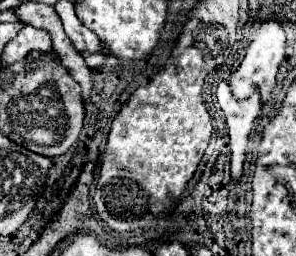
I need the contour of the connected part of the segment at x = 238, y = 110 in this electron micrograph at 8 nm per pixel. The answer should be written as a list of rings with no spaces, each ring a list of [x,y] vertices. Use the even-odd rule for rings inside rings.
[[[221,81],[217,85],[217,99],[225,113],[227,127],[229,127],[229,145],[231,145],[231,175],[233,179],[241,177],[247,143],[249,143],[249,131],[253,127],[253,121],[261,113],[261,97],[259,93],[251,95],[249,99],[233,99],[231,87],[227,81]]]

